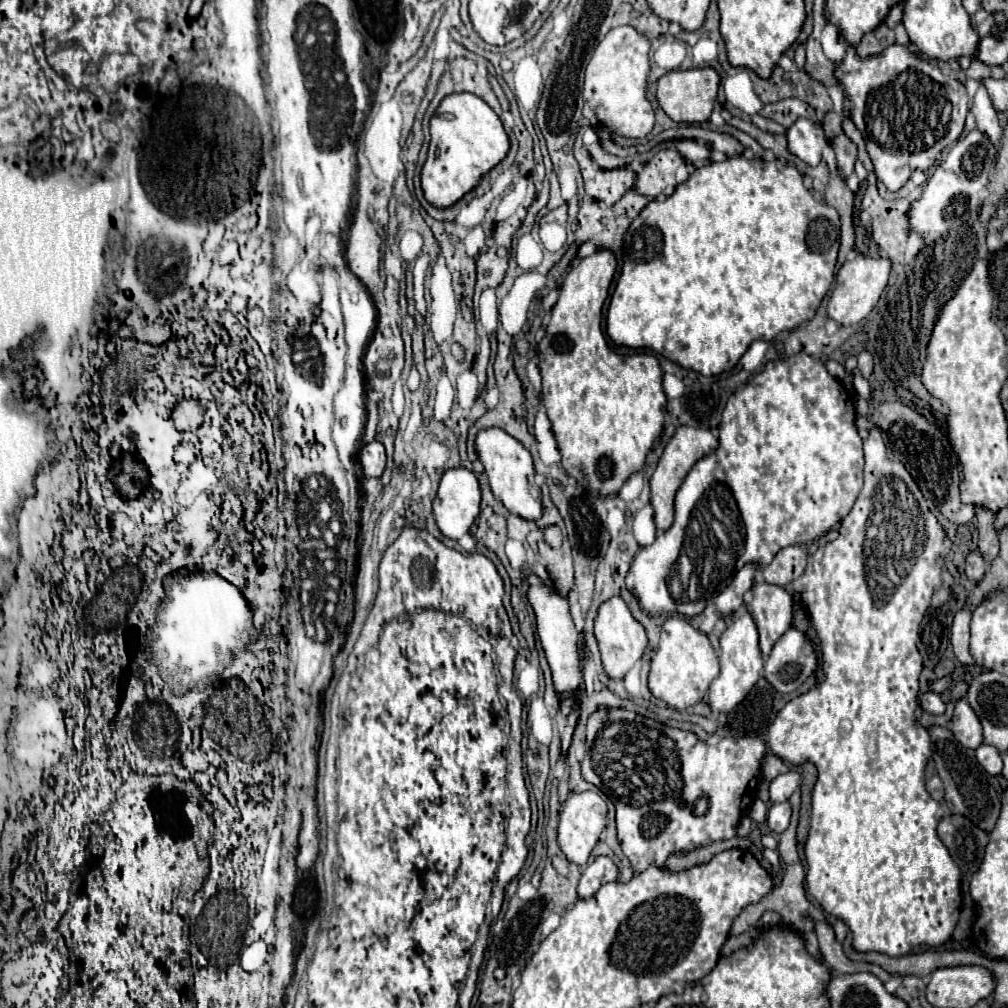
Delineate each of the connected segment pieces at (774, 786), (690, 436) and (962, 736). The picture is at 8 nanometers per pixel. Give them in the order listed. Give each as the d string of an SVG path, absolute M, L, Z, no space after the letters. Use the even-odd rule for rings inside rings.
M786 772L780 774L770 782L770 802L782 802L788 800L790 794L800 786L800 774L796 772Z
M680 426L676 430L676 434L672 436L672 440L666 444L664 454L658 460L658 466L650 478L650 504L654 508L654 524L658 534L662 534L664 530L670 528L670 524L674 522L674 494L680 488L682 480L686 478L686 474L690 472L690 468L704 456L708 456L710 452L714 452L718 448L718 440L712 436L710 430L704 428L692 428L692 426Z
M966 698L956 702L954 716L952 716L952 722L950 722L950 730L952 730L954 738L964 748L976 750L982 744L982 726L980 726L980 720L976 718L976 714L970 708L970 704L966 702Z

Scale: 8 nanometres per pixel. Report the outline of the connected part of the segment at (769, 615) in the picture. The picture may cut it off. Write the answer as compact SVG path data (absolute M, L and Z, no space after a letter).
M758 580L752 586L750 614L760 634L760 650L766 660L774 642L792 626L792 596L784 586Z

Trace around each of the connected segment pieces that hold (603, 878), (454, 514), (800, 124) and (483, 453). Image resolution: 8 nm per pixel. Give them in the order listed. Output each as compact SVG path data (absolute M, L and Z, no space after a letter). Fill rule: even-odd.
M600 856L584 870L578 884L578 896L586 900L594 896L602 884L614 882L616 878L618 878L618 868L614 866L614 862L606 856Z
M462 466L446 470L442 480L440 480L438 494L432 502L432 512L434 512L434 518L436 518L436 524L438 524L440 532L446 538L460 540L464 534L468 534L470 526L474 524L474 520L480 512L480 486L478 486L478 480L476 480L474 472L466 470Z
M798 118L788 128L786 138L788 138L788 150L810 166L816 166L820 162L822 150L828 144L822 126L810 122L806 118Z
M486 428L480 430L474 442L478 460L484 466L484 474L488 476L488 484L498 500L516 516L522 516L526 520L538 520L542 516L542 500L540 500L540 488L534 482L534 466L530 452L514 440L508 432L502 428Z

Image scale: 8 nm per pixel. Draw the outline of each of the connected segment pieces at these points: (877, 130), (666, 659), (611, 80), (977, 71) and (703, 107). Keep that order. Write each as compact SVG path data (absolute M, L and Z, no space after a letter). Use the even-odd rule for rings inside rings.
M892 44L882 54L866 58L860 58L854 48L848 48L844 60L836 64L834 76L844 90L844 116L850 118L862 132L868 156L874 164L874 172L890 192L898 192L914 170L928 170L934 166L938 154L948 144L958 140L970 110L964 84L954 80L948 72L944 74L936 64L918 58L908 46Z
M672 616L664 622L660 642L652 654L648 688L650 692L664 700L674 710L686 710L688 706L698 704L706 692L710 682L718 676L718 658L706 634L692 628L684 618Z
M632 26L612 28L604 40L596 46L584 78L584 118L594 126L604 126L608 132L624 138L644 138L652 132L654 112L646 100L648 82L648 40Z
M974 60L970 68L966 70L966 76L972 80L984 80L984 78L1004 78L1004 70L1000 66L988 66L980 60Z
M696 68L696 70L672 70L666 72L658 80L658 90L656 90L656 100L660 108L674 120L674 122L706 122L710 118L710 112L716 104L716 94L718 94L718 84L720 76L716 74L714 68Z

